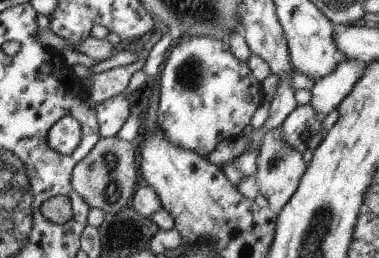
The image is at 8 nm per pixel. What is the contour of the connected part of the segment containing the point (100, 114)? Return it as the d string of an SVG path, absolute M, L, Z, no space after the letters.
M119 93L109 100L95 106L95 118L100 138L115 137L129 114L130 105L127 96Z

